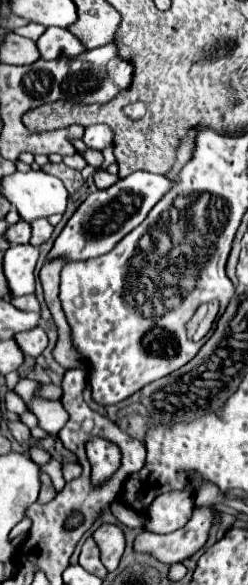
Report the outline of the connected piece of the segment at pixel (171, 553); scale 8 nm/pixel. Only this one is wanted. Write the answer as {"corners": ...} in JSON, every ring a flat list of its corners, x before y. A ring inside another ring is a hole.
{"corners":[[194,505,192,517,186,523,186,527,166,535,142,531,132,545,136,553,150,555,164,565,174,565,186,561,204,547,212,525,214,525,212,505]]}

